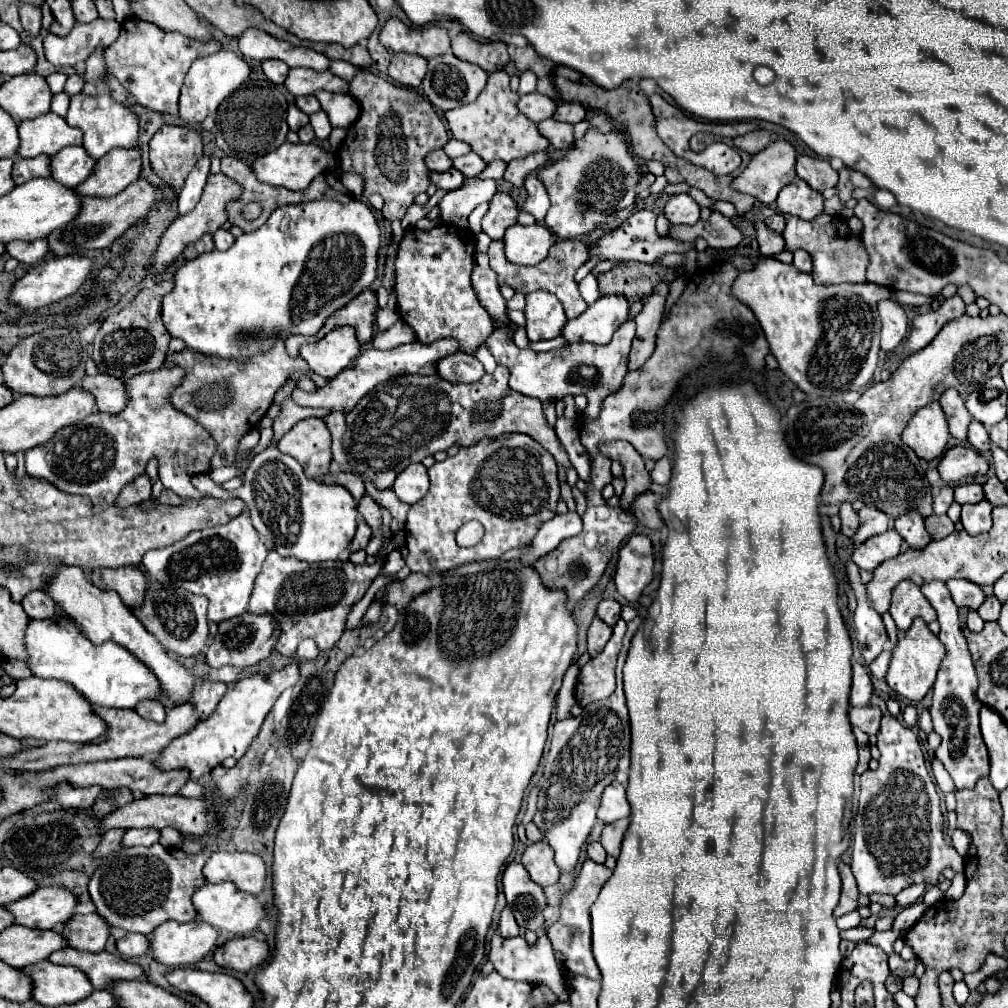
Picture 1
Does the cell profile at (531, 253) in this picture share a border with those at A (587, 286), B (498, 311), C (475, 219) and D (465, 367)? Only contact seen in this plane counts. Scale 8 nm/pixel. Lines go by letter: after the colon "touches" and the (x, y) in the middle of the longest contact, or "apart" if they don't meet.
A: apart
B: apart
C: apart
D: apart

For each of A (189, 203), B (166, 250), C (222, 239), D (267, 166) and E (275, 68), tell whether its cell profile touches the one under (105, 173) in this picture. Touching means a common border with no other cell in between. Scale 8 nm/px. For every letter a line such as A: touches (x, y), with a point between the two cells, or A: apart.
A: apart
B: apart
C: apart
D: apart
E: apart

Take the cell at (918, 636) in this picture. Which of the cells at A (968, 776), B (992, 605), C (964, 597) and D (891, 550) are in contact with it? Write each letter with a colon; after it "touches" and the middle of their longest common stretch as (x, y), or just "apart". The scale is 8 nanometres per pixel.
A: touches (945, 655)
B: apart
C: apart
D: apart

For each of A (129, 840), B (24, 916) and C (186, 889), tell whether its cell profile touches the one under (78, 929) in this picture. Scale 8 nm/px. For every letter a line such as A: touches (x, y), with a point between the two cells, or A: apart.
A: apart
B: touches (65, 921)
C: touches (103, 919)

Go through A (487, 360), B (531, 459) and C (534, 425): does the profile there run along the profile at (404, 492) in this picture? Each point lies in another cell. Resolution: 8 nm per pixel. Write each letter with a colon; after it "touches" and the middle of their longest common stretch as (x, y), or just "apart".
A: apart
B: touches (428, 488)
C: touches (403, 469)

